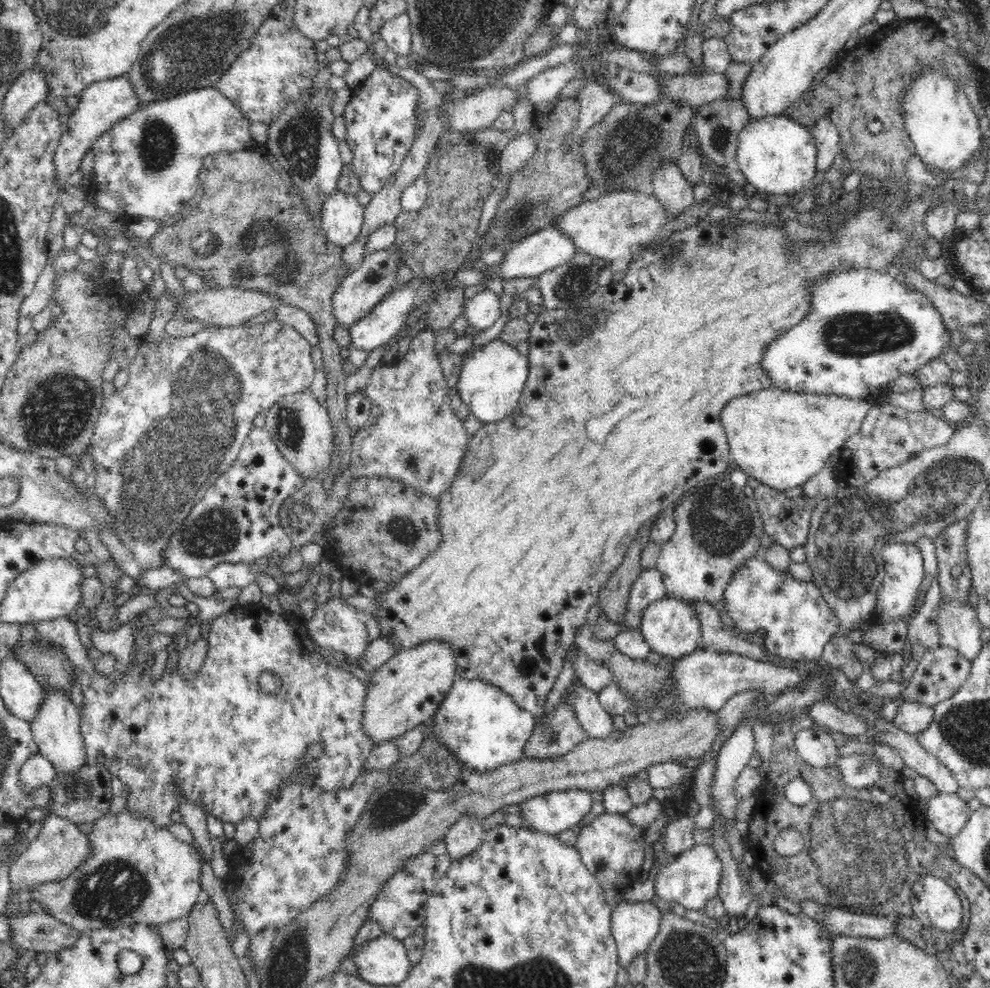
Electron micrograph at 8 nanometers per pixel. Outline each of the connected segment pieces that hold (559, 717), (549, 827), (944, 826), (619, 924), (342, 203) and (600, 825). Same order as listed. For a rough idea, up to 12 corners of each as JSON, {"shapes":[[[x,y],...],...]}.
{"shapes":[[[568,699],[535,720],[524,759],[556,759],[586,740]],[[552,791],[521,804],[523,825],[559,835],[592,808],[592,793]],[[957,794],[927,799],[926,820],[950,840],[962,832],[970,807]],[[652,901],[612,910],[610,930],[620,968],[647,951],[662,911]],[[336,191],[322,205],[322,230],[344,248],[355,242],[365,207]],[[604,812],[575,847],[604,890],[640,881],[645,829]]]}

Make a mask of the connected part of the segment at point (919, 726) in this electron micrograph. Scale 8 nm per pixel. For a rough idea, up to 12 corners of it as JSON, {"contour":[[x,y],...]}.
{"contour":[[905,700],[893,723],[918,735],[928,728],[934,707]]}

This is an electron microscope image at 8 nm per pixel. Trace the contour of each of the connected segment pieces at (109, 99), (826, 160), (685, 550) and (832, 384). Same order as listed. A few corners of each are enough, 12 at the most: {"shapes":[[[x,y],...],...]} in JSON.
{"shapes":[[[128,73],[82,90],[54,156],[69,176],[138,108]],[[818,118],[807,129],[817,145],[818,172],[827,172],[841,151],[838,127]],[[726,478],[672,508],[667,598],[720,605],[763,550],[755,499]],[[896,273],[824,274],[760,362],[795,394],[879,402],[950,331]]]}

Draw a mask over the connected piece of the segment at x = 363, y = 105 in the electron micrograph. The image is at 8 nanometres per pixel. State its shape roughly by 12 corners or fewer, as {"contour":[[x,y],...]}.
{"contour":[[376,66],[345,106],[362,189],[378,194],[420,129],[419,92]]}

